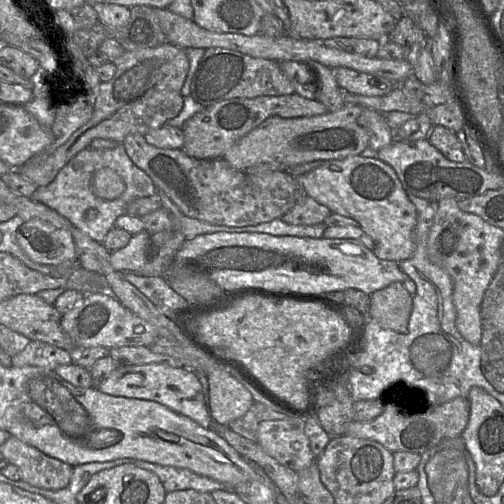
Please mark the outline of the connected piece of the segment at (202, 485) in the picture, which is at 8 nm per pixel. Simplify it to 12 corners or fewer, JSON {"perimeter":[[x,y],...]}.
{"perimeter":[[138,459],[127,463],[156,474],[167,493],[234,489],[186,468]]}

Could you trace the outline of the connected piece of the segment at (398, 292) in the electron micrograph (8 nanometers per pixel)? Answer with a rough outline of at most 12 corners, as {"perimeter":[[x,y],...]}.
{"perimeter":[[401,282],[370,295],[365,319],[406,333],[413,296]]}

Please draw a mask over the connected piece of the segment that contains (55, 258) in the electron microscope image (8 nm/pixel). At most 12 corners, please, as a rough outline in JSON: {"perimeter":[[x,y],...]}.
{"perimeter":[[39,219],[20,225],[26,256],[58,265],[78,258],[71,234]]}

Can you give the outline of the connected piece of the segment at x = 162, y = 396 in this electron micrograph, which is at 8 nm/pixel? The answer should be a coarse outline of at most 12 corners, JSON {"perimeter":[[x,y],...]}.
{"perimeter":[[120,365],[98,389],[158,402],[211,428],[189,368]]}

